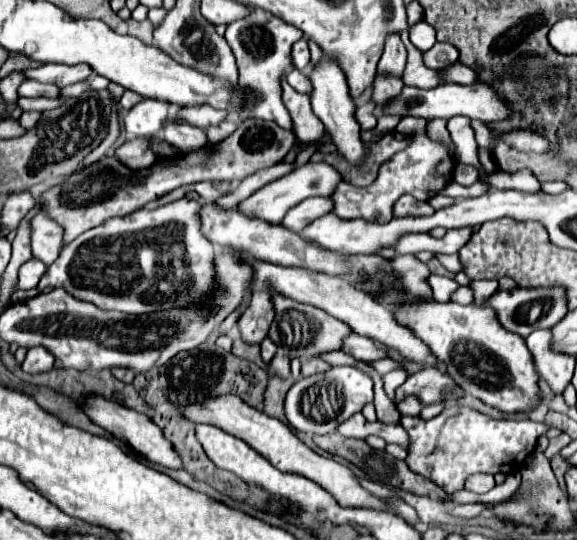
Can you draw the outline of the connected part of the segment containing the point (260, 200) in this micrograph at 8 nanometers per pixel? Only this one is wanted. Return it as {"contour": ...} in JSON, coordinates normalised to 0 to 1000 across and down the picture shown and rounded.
{"contour":[[[534,300],[530,307],[513,311],[513,319],[503,319],[496,326],[489,326],[485,333],[475,333],[475,337],[454,344],[451,352],[444,352],[433,367],[426,367],[412,378],[412,393],[426,396],[433,404],[451,404],[451,407],[461,407],[468,415],[478,415],[482,407],[489,407],[496,389],[506,385],[510,378],[516,378],[516,374],[523,374],[537,363],[572,363],[589,333],[593,333],[589,322],[572,304],[565,304],[565,300],[551,300],[551,304]]]}

